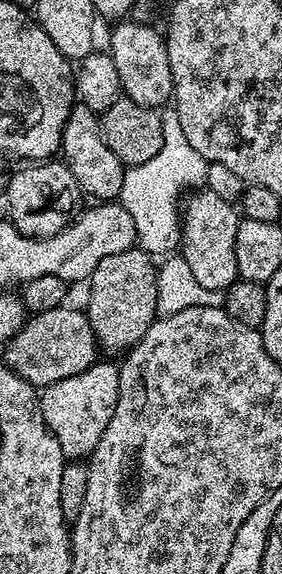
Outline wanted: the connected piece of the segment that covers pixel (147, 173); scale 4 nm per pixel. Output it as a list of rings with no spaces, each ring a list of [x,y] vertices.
[[[167,109],[162,112],[162,117],[163,144],[160,151],[149,161],[145,161],[145,165],[124,170],[118,197],[118,202],[133,217],[138,246],[152,257],[163,257],[180,250],[183,237],[181,200],[185,193],[202,188],[207,182],[208,162],[201,157],[201,153],[197,153],[197,149],[193,149],[193,145],[189,145],[185,133],[181,133],[181,121],[177,113],[174,109]]]

